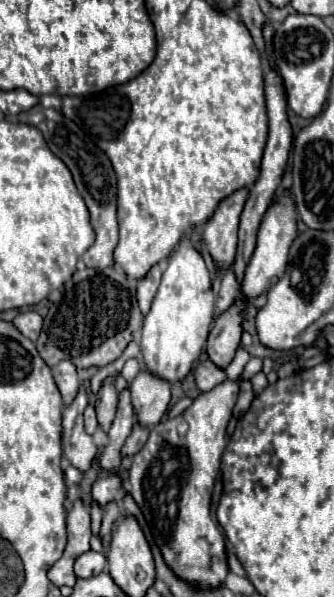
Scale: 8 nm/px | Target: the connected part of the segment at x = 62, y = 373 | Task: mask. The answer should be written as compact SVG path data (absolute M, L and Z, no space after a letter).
M61 360L59 364L53 366L53 378L59 386L59 392L63 396L65 404L71 404L71 400L75 398L75 392L79 392L79 376L75 372L75 364L71 364L69 360Z

